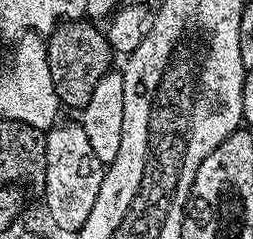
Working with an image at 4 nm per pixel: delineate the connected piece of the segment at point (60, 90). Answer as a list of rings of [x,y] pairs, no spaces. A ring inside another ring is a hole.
[[[89,19],[81,21],[63,21],[54,26],[46,41],[48,71],[52,71],[52,87],[59,102],[74,111],[81,111],[92,96],[96,83],[111,72],[110,60],[116,57],[110,48],[105,32]]]

